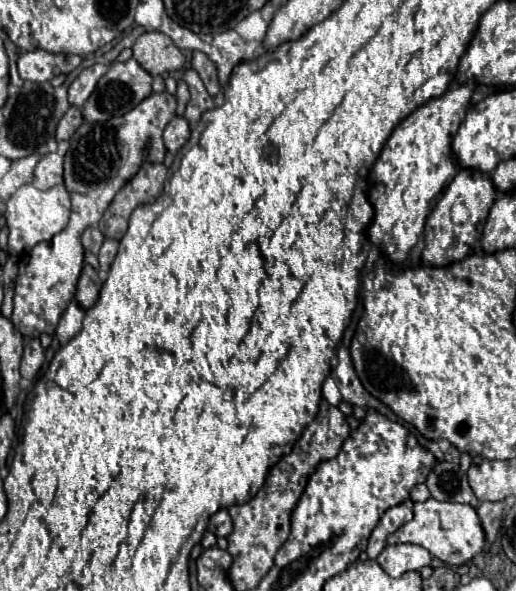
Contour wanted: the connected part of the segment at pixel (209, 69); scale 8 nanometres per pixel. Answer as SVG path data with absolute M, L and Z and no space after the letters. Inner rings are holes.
M195 51L193 53L193 59L191 59L191 65L201 75L207 91L211 95L217 95L219 93L219 79L217 79L215 63L211 63L211 59L207 59L207 55L203 55L201 51Z

